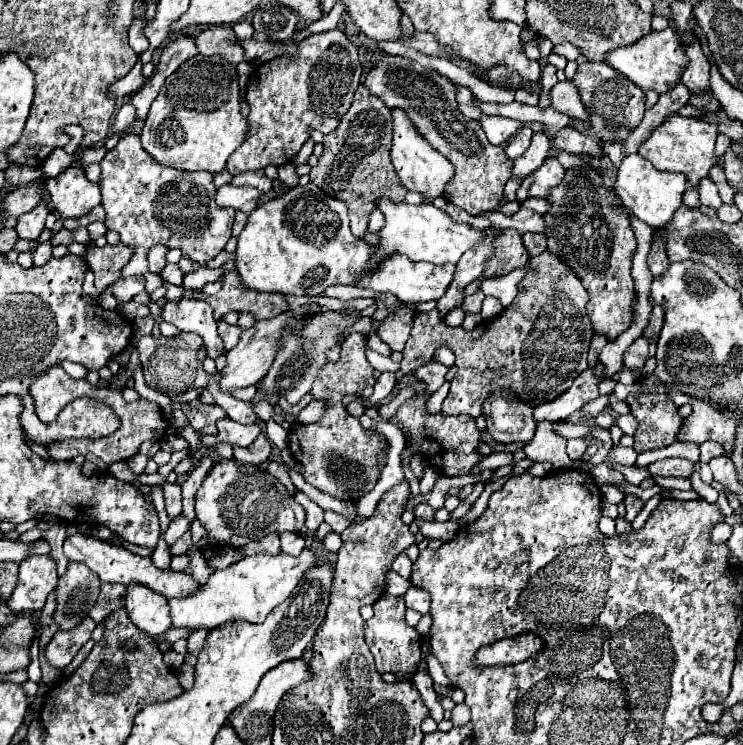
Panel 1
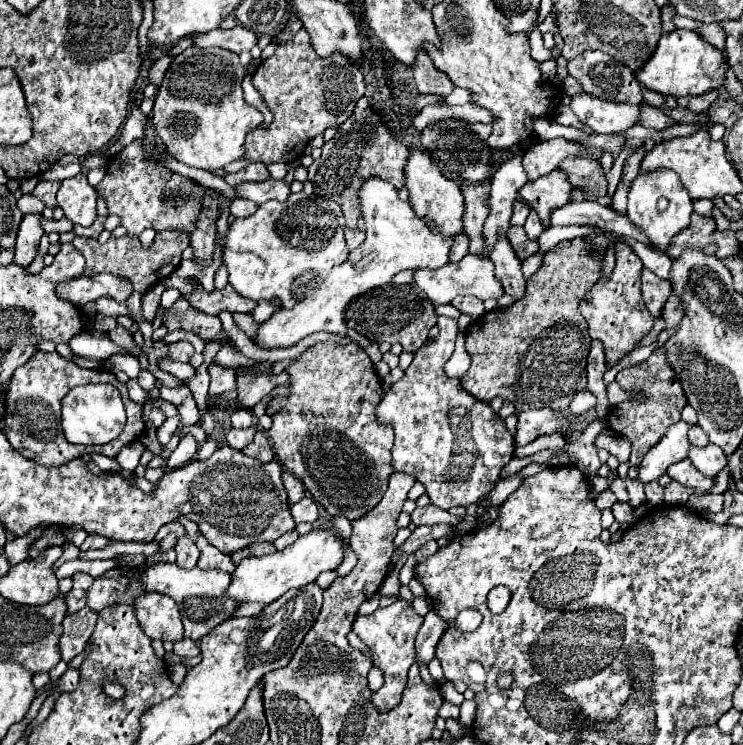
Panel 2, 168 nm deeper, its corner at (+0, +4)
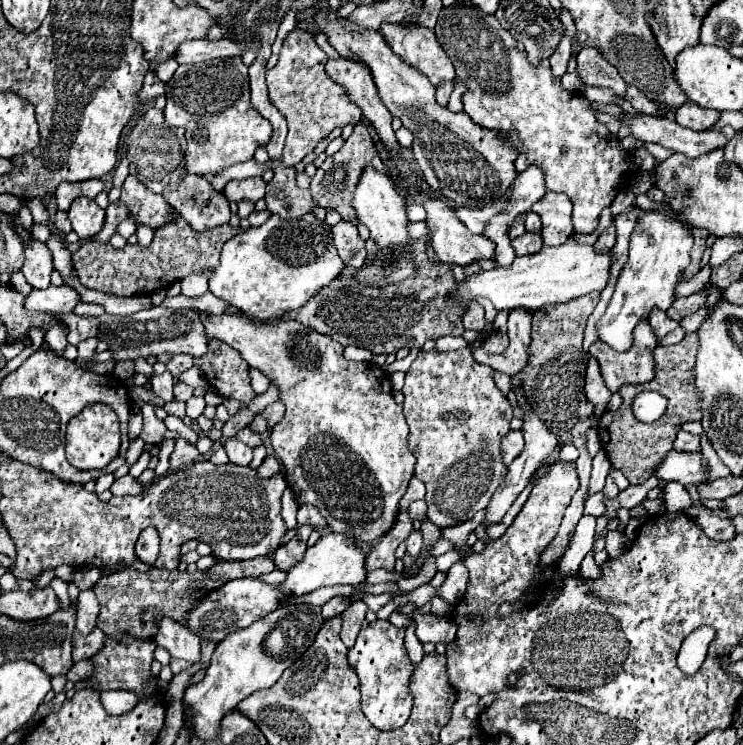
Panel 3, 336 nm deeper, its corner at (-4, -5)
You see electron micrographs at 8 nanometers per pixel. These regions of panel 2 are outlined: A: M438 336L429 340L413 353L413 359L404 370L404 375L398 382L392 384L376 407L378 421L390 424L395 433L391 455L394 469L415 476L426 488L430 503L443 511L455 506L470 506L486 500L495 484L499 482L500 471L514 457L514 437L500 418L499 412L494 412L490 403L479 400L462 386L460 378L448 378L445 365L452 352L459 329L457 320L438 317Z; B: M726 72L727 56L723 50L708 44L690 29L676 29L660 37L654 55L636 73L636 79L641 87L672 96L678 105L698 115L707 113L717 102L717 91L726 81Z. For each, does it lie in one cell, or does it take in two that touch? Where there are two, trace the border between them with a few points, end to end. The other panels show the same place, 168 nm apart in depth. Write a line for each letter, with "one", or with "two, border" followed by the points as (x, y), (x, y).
A: one
B: two, border (717, 90), (714, 89), (696, 96), (678, 96), (676, 98)

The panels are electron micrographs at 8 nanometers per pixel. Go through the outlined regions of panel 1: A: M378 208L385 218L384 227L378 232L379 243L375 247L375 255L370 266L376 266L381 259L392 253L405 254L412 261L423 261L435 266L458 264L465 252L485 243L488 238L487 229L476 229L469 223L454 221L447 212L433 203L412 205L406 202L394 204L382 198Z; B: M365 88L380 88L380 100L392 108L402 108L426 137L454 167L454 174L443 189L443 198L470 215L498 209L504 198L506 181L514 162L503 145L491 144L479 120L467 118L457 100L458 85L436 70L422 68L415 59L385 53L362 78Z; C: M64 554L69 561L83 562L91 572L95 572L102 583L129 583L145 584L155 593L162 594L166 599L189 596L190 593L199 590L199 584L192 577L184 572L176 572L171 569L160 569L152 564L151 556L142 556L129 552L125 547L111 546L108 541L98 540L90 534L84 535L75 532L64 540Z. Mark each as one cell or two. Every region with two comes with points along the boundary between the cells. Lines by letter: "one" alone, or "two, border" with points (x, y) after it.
A: one
B: one
C: one

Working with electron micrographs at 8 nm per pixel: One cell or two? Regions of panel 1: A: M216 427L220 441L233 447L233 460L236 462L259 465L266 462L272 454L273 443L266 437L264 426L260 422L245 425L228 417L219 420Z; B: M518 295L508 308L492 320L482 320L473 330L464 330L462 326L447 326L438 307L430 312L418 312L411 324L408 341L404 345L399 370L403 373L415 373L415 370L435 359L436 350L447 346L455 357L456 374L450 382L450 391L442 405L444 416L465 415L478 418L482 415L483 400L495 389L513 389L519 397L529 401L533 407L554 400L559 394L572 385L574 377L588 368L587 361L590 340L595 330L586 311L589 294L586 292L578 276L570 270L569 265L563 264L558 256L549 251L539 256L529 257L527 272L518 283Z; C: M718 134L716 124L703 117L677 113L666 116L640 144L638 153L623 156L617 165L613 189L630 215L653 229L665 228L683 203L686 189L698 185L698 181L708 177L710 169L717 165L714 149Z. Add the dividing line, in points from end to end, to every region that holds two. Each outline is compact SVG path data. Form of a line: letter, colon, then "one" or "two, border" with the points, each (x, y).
A: two, border (263, 429), (252, 443), (244, 446), (235, 445), (233, 447)
B: one
C: two, border (638, 153), (657, 169), (684, 174), (691, 184)

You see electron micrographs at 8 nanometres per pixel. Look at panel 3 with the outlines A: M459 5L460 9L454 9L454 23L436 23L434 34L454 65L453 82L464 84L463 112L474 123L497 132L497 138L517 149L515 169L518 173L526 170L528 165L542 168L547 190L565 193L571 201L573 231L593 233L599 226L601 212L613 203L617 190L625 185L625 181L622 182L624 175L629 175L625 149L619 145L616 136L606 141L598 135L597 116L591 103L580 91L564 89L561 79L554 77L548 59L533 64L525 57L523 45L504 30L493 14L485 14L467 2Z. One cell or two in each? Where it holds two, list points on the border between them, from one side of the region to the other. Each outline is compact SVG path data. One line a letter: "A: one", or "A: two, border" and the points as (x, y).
A: one

